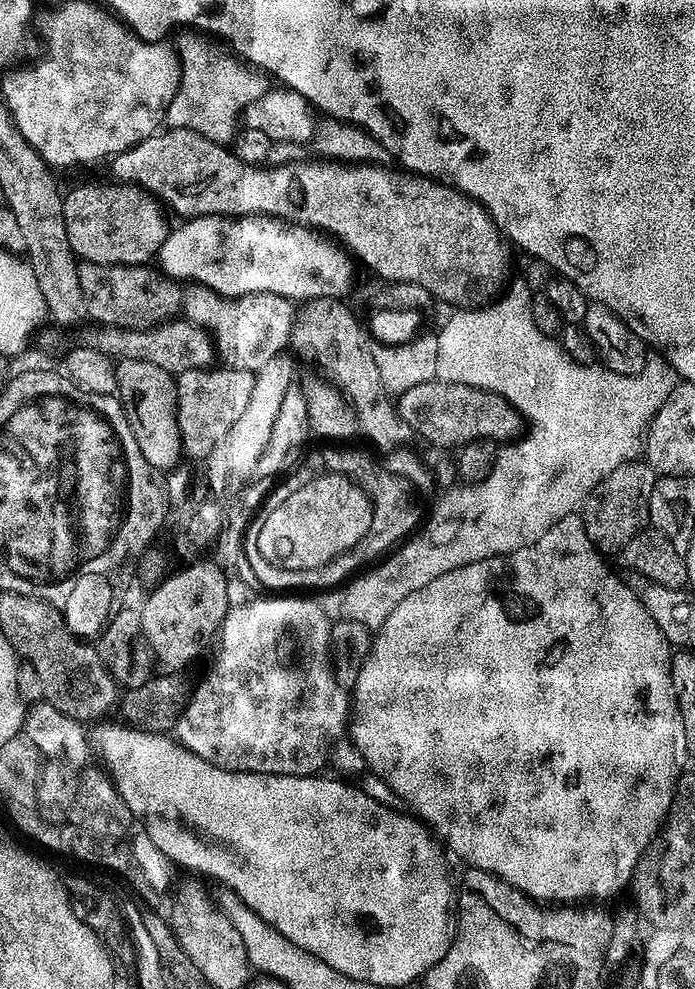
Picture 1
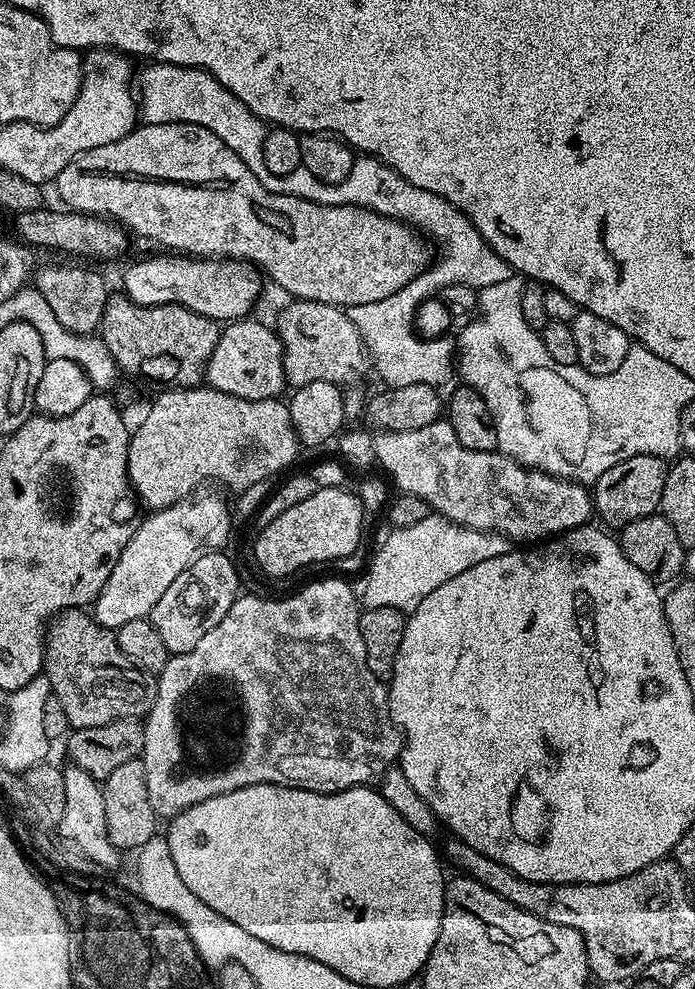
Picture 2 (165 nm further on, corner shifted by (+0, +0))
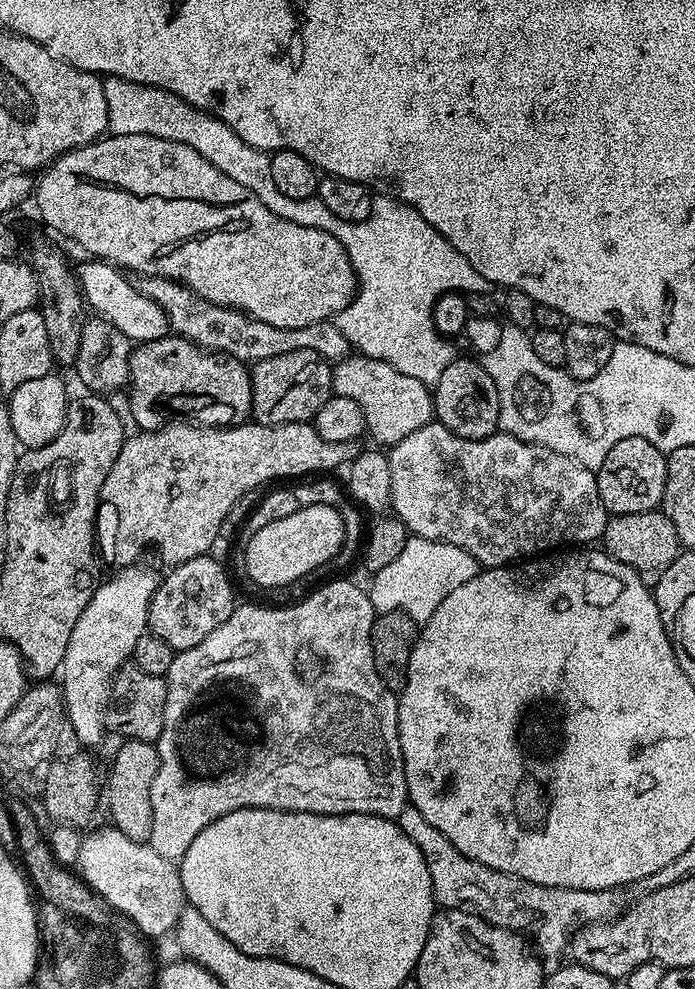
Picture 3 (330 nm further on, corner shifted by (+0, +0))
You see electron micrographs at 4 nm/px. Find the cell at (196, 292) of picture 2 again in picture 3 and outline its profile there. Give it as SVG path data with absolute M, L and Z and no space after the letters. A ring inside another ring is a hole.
M95 258L89 259L87 262L89 264L82 265L80 272L78 268L78 283L80 291L84 293L87 307L95 315L118 326L118 330L122 330L122 334L126 334L126 338L133 342L145 344L169 335L170 321L168 315L162 310L162 306L143 296L139 287L133 281L131 284L127 280L129 277L121 269L117 268L115 264Z

